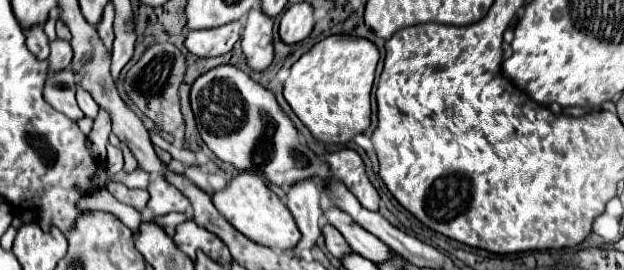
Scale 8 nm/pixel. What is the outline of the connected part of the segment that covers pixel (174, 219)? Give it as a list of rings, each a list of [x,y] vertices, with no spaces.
[[[172,212],[172,214],[160,216],[160,218],[152,218],[152,220],[154,220],[156,224],[160,224],[168,236],[172,236],[174,230],[176,230],[176,226],[182,224],[182,222],[186,222],[188,218],[186,218],[186,214],[176,214],[176,212]]]

